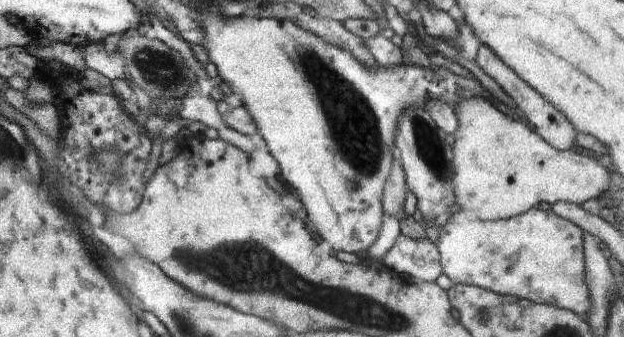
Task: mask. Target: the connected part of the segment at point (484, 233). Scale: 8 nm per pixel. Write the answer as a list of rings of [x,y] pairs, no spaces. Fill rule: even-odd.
[[[537,206],[519,216],[498,221],[481,221],[476,215],[467,212],[454,212],[440,226],[436,247],[440,254],[442,272],[454,283],[475,285],[505,296],[527,299],[589,316],[592,300],[585,282],[583,241],[584,232],[574,222],[557,216],[551,210],[540,210]]]

